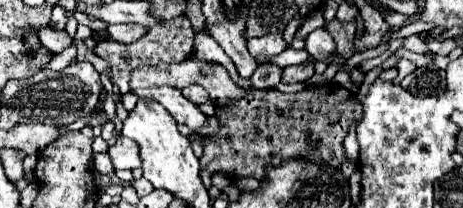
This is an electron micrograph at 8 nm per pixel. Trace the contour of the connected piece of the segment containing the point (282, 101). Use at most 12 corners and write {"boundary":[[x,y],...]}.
{"boundary":[[338,84],[214,104],[200,158],[262,180],[298,156],[342,166],[362,116]]}

